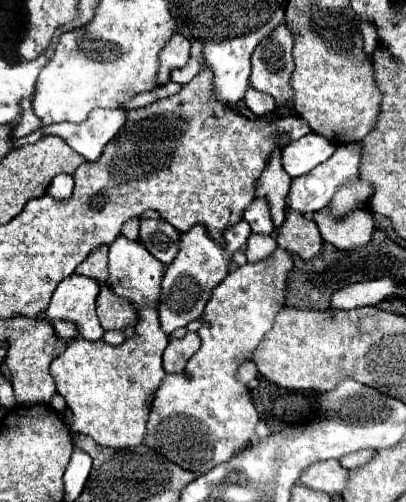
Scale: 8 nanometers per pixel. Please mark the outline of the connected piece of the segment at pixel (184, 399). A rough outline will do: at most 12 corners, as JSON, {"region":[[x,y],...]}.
{"region":[[289,254],[231,270],[203,346],[155,392],[149,448],[201,476],[259,414],[237,358],[285,304]]}

